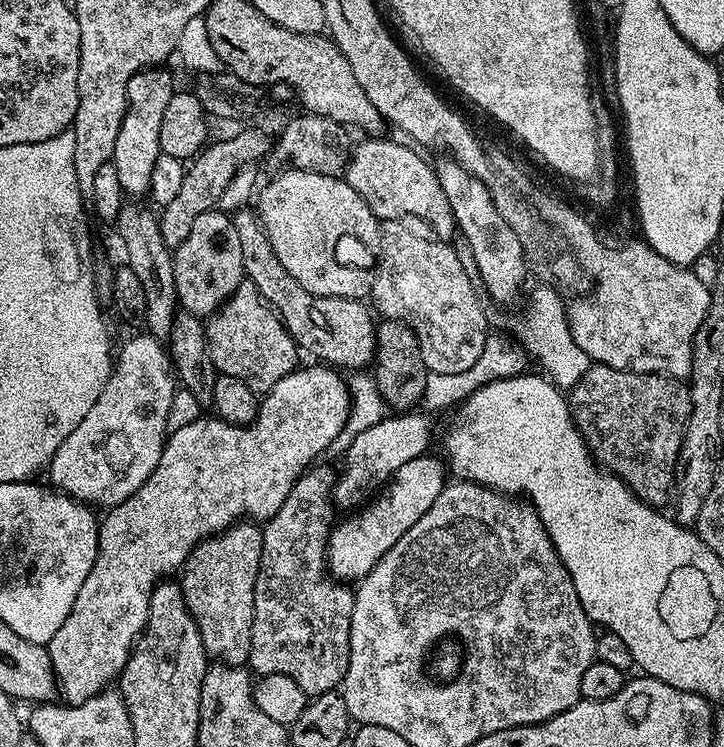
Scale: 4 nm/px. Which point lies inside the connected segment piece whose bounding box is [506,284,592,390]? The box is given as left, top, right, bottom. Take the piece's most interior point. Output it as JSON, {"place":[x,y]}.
{"place":[543,330]}

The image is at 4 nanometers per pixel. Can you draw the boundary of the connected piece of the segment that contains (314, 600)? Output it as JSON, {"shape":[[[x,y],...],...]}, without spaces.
{"shape":[[[318,466],[308,468],[297,478],[278,514],[263,525],[262,558],[254,586],[254,626],[247,667],[253,668],[257,677],[271,672],[286,674],[309,698],[337,691],[343,685],[350,658],[350,618],[356,598],[353,589],[333,578],[326,567],[328,536],[334,527],[333,481],[333,470]]]}

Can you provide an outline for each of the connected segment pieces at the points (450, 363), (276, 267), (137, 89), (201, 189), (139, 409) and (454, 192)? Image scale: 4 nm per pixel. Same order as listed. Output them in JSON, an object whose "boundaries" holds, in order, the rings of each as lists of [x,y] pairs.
{"boundaries":[[[[399,219],[399,220],[386,220],[386,221],[383,221],[383,224],[382,224],[382,235],[381,235],[381,238],[380,238],[380,259],[379,259],[379,261],[378,261],[378,263],[377,263],[377,265],[376,265],[376,277],[375,277],[375,278],[374,278],[374,282],[373,282],[373,283],[372,283],[372,295],[371,295],[371,297],[370,297],[370,300],[371,300],[371,303],[372,303],[372,304],[373,304],[373,305],[374,305],[374,308],[375,308],[375,311],[376,311],[376,312],[377,312],[377,313],[379,313],[379,315],[380,315],[380,316],[381,316],[381,317],[384,317],[384,318],[387,318],[387,319],[390,319],[390,320],[400,320],[400,321],[402,321],[402,322],[403,322],[403,324],[408,324],[408,325],[410,325],[410,326],[411,326],[411,328],[412,328],[412,329],[413,329],[413,330],[414,330],[414,334],[415,334],[415,335],[416,335],[416,337],[417,337],[417,338],[418,338],[418,346],[419,346],[419,347],[420,347],[420,349],[421,349],[421,350],[422,350],[422,358],[423,358],[423,359],[424,359],[424,365],[425,365],[425,366],[426,366],[426,367],[427,367],[427,368],[428,368],[428,371],[429,371],[429,372],[437,372],[437,373],[438,373],[438,374],[457,374],[457,373],[461,373],[461,372],[462,372],[462,370],[467,370],[467,369],[469,369],[469,367],[470,367],[470,366],[471,366],[471,365],[473,365],[473,364],[474,364],[474,362],[475,362],[475,361],[477,361],[477,359],[478,359],[478,358],[479,358],[479,357],[481,357],[481,353],[482,353],[482,348],[483,348],[483,347],[484,347],[484,346],[485,346],[485,345],[486,345],[486,340],[487,340],[487,338],[488,338],[488,336],[489,336],[489,335],[490,335],[490,328],[488,328],[488,316],[487,316],[487,314],[486,314],[486,313],[484,313],[484,308],[483,308],[483,306],[482,306],[482,305],[480,305],[480,296],[479,296],[479,294],[478,294],[478,293],[476,293],[476,288],[477,288],[477,285],[476,285],[476,284],[475,284],[475,283],[474,283],[474,280],[473,280],[473,277],[472,277],[472,276],[471,276],[471,275],[470,275],[470,272],[469,272],[469,276],[470,276],[470,277],[468,277],[468,272],[467,272],[467,270],[466,270],[466,269],[464,269],[464,264],[463,264],[463,262],[462,262],[462,261],[460,261],[460,256],[459,256],[459,254],[458,254],[458,253],[456,253],[456,252],[455,252],[455,250],[454,250],[454,249],[452,249],[452,248],[451,248],[451,246],[450,246],[450,245],[452,245],[452,244],[451,244],[451,243],[448,243],[448,242],[445,242],[445,241],[444,241],[444,240],[443,240],[443,239],[439,239],[439,238],[433,238],[433,237],[432,237],[432,236],[431,236],[431,235],[428,235],[428,234],[427,234],[427,236],[419,236],[419,234],[418,234],[418,233],[416,233],[416,232],[411,232],[411,230],[410,230],[410,229],[408,229],[408,228],[407,228],[407,226],[406,226],[406,224],[407,224],[407,223],[405,223],[405,221],[404,221],[404,220],[403,220],[403,219]]],[[[241,210],[232,216],[232,221],[242,242],[245,277],[258,286],[258,294],[262,294],[264,301],[280,315],[280,321],[294,338],[297,349],[301,353],[309,352],[316,356],[312,358],[317,361],[340,370],[367,369],[376,354],[377,321],[372,320],[373,309],[364,300],[315,296],[310,294],[310,290],[298,286],[298,282],[286,274],[286,266],[278,262],[278,254],[274,254],[274,246],[270,246],[270,238],[255,211]]],[[[160,66],[144,68],[128,83],[128,105],[122,118],[122,130],[118,130],[118,139],[114,142],[114,154],[110,163],[118,170],[118,182],[122,182],[122,190],[132,198],[145,195],[150,186],[150,178],[158,171],[160,150],[160,131],[162,117],[166,114],[166,105],[174,95],[172,76]]],[[[248,128],[245,132],[230,137],[229,140],[220,140],[217,144],[209,143],[185,167],[189,168],[183,169],[182,186],[179,188],[178,194],[174,194],[171,202],[163,205],[162,211],[159,213],[160,229],[166,246],[174,250],[179,244],[186,242],[187,236],[190,235],[190,222],[194,222],[194,218],[198,218],[198,214],[206,214],[206,210],[217,207],[222,198],[222,190],[226,190],[226,186],[230,186],[230,178],[234,178],[234,174],[238,174],[238,170],[255,165],[257,163],[255,160],[263,161],[271,148],[270,136],[267,136],[260,128]]],[[[141,334],[130,337],[121,348],[119,345],[112,375],[98,394],[98,402],[78,427],[70,430],[70,438],[58,446],[47,466],[51,487],[100,510],[126,502],[154,474],[154,466],[162,458],[164,441],[170,435],[168,415],[176,400],[176,388],[168,349],[157,337]]],[[[441,155],[441,160],[434,164],[438,182],[441,183],[442,191],[446,194],[446,202],[452,211],[455,227],[459,235],[464,235],[468,248],[472,251],[472,260],[476,263],[475,275],[480,275],[479,283],[488,287],[488,292],[500,304],[512,304],[520,287],[524,284],[524,268],[526,261],[522,242],[518,242],[518,234],[506,226],[502,214],[498,214],[498,206],[494,206],[494,198],[490,190],[470,170],[453,160],[451,156]]]]}

